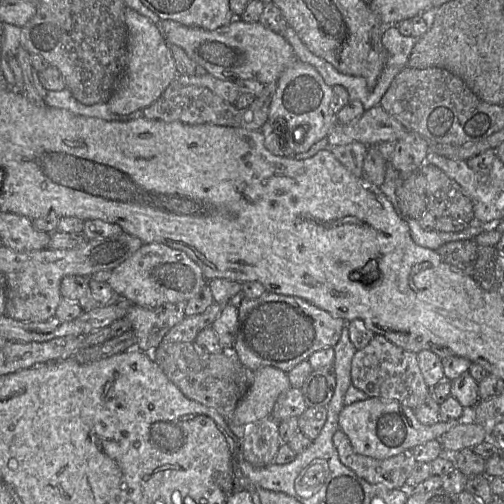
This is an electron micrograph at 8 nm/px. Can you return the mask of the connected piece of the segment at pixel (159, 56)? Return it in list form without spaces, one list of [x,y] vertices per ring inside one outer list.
[[[128,7],[125,9],[125,24],[128,32],[126,69],[106,103],[109,110],[118,115],[130,114],[148,107],[178,76],[168,43],[156,24]]]

